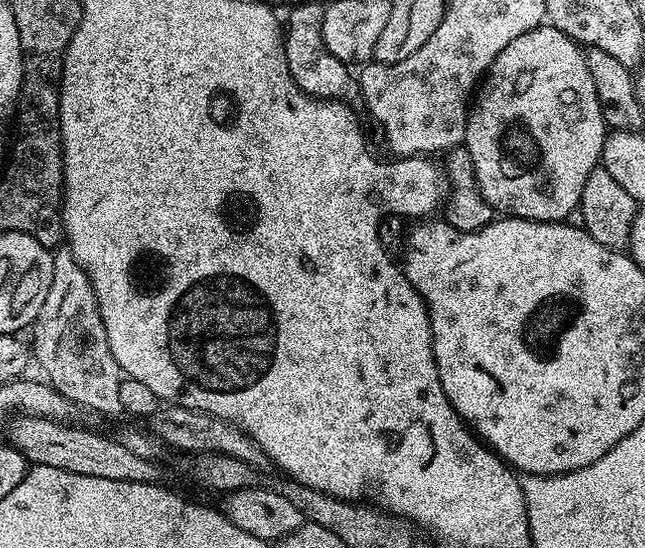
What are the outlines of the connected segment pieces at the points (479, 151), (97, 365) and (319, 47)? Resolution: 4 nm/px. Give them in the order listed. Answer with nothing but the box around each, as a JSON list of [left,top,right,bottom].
[[463,23,606,222],[30,251,124,416],[284,4,354,100]]

